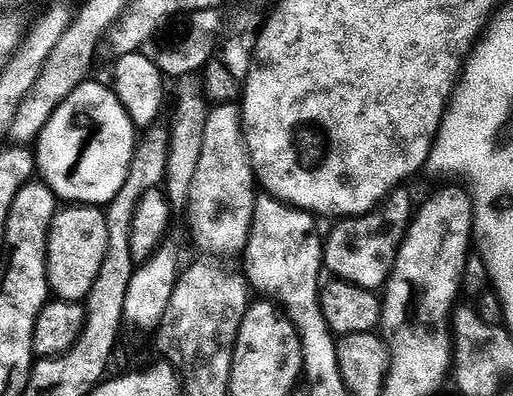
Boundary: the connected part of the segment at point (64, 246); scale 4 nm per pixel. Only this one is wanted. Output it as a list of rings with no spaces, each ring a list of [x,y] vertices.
[[[66,204],[58,208],[49,227],[49,242],[47,243],[47,275],[52,296],[58,301],[84,302],[88,298],[95,279],[103,267],[103,259],[109,256],[109,236],[107,235],[106,210],[96,205]]]

